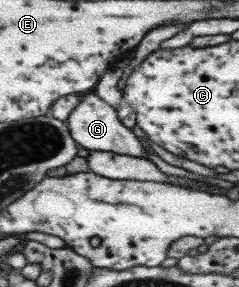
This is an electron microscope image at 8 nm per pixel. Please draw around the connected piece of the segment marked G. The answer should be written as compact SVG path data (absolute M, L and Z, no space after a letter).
M84 93L80 95L79 104L72 110L66 120L69 133L78 142L78 145L89 150L110 151L122 155L148 158L146 148L132 129L122 125L117 115L117 110L102 100L96 93Z

